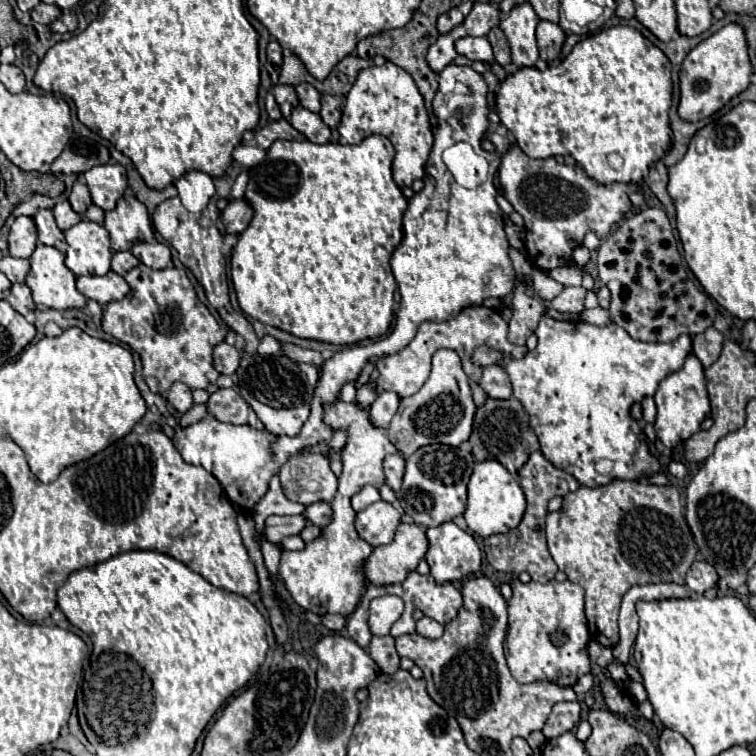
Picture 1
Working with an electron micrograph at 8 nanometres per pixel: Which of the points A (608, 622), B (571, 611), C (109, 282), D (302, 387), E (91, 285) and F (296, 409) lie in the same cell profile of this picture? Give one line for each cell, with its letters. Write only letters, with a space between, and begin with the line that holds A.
A
B
C E
D F

